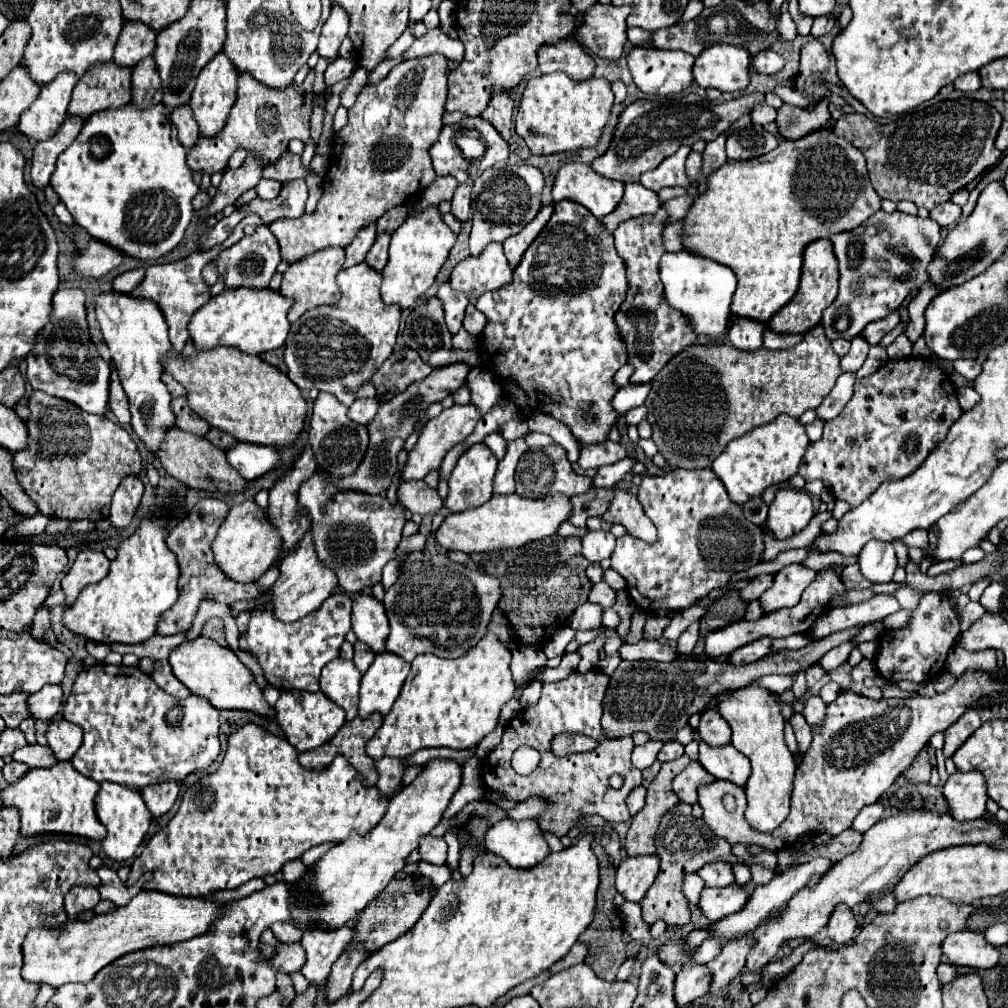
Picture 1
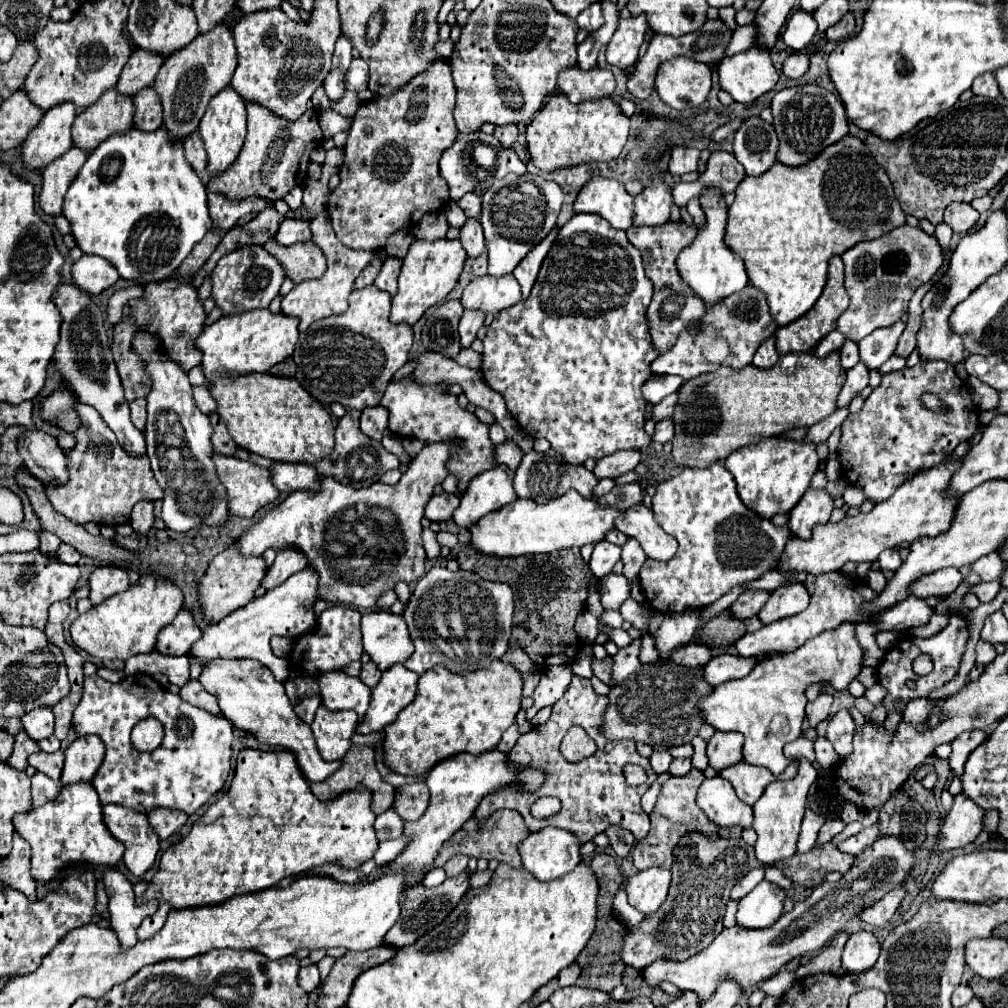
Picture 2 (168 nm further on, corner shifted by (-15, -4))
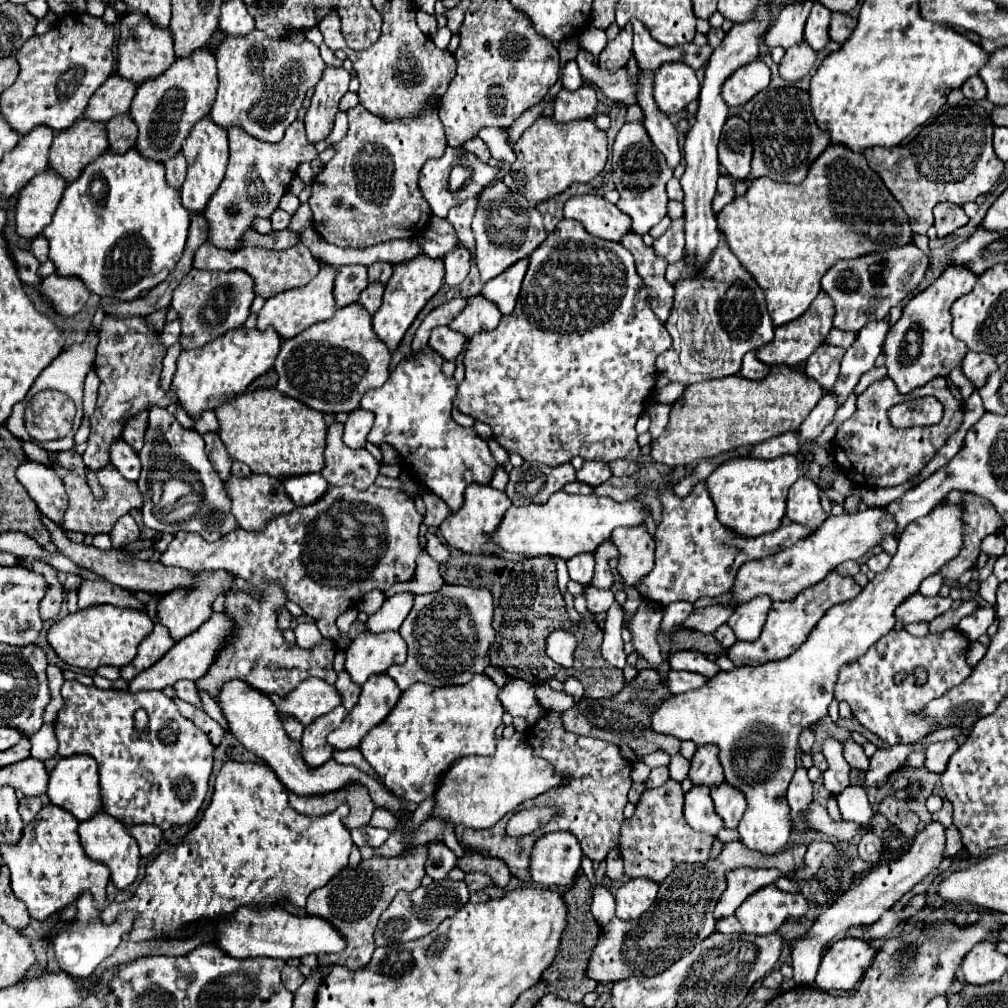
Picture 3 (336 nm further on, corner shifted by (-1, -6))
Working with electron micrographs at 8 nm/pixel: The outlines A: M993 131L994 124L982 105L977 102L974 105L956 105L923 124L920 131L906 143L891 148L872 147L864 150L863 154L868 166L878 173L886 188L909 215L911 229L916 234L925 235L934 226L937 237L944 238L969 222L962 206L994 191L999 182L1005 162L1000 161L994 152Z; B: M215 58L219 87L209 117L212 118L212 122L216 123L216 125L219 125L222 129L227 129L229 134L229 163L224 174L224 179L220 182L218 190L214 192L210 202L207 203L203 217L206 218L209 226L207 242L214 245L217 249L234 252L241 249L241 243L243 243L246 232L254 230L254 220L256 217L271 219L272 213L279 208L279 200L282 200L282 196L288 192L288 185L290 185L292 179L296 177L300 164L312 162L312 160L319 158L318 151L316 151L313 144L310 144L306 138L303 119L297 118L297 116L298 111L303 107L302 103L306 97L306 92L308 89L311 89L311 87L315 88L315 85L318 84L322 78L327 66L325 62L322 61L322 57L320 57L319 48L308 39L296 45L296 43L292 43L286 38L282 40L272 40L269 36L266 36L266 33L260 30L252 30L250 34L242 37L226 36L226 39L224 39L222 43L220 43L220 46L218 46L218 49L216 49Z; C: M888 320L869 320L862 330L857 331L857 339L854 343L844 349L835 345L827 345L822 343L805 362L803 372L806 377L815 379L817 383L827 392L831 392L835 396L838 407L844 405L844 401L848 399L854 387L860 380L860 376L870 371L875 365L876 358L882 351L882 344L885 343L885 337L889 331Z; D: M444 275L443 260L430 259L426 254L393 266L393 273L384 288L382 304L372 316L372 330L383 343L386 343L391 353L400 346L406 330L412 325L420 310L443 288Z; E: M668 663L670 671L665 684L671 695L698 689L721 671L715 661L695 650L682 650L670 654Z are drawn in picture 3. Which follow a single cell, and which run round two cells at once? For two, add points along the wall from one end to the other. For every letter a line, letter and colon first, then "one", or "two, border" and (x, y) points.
A: two, border (961, 206), (946, 201), (939, 202), (932, 209), (933, 225)
B: two, border (297, 118), (276, 142), (262, 141), (240, 126), (230, 126), (227, 129)
C: two, border (845, 349), (839, 362), (837, 379), (829, 389), (830, 391)
D: one
E: two, border (670, 668), (698, 672), (708, 679)

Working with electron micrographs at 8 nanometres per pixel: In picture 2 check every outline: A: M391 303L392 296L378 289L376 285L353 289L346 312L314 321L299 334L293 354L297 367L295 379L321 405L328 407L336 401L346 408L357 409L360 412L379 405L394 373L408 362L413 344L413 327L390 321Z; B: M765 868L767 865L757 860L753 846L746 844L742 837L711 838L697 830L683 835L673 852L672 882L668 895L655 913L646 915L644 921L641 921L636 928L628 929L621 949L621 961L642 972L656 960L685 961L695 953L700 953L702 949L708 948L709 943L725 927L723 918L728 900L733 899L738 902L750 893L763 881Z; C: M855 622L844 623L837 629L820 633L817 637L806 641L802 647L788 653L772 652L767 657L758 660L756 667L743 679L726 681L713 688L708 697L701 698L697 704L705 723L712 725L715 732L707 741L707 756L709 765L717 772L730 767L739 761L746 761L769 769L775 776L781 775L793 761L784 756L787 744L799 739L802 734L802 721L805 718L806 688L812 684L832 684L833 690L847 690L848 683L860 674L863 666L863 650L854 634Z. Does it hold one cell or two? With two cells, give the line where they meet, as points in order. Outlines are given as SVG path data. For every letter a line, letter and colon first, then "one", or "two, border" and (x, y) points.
A: one
B: two, border (764, 868), (753, 868), (746, 872), (731, 887), (729, 892), (730, 898)
C: two, border (715, 730), (737, 731), (744, 738), (742, 745), (743, 759)

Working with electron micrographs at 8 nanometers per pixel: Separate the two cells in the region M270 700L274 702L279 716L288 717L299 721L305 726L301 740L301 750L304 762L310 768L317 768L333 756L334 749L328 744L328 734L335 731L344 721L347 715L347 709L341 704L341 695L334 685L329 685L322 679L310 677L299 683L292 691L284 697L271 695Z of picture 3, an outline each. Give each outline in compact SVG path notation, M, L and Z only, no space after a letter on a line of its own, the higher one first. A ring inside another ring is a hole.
M310 677L302 681L302 683L299 683L284 697L273 694L270 696L270 700L274 702L279 716L295 719L295 721L299 721L303 726L310 725L317 718L329 713L329 711L333 711L335 707L341 705L341 695L338 694L336 687L316 677Z
M341 704L329 711L320 718L317 718L310 725L305 726L301 740L301 750L304 762L310 768L317 768L333 756L334 749L328 744L328 734L346 718L347 709Z

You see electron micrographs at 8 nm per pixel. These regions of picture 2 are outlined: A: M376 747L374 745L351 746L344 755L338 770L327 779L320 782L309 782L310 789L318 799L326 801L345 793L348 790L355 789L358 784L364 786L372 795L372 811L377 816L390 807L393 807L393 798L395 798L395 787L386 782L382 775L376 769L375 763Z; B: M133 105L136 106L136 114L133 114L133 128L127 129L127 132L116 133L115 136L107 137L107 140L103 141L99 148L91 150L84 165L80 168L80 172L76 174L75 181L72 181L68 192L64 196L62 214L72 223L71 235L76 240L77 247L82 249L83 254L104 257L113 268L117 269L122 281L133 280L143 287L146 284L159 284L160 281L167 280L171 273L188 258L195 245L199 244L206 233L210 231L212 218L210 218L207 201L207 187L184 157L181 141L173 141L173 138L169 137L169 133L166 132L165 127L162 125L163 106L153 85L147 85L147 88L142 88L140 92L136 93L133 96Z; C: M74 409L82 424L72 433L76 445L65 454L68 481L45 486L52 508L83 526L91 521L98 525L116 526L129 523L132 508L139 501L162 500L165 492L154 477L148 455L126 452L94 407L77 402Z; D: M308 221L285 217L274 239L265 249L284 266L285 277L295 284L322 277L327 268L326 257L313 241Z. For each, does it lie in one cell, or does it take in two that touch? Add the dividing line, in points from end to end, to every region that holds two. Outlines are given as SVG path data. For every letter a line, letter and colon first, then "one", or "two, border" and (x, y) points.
A: one
B: two, border (161, 125), (153, 131), (142, 131), (139, 128), (133, 128)
C: one
D: two, border (275, 237), (282, 245), (289, 245), (307, 239), (312, 240)

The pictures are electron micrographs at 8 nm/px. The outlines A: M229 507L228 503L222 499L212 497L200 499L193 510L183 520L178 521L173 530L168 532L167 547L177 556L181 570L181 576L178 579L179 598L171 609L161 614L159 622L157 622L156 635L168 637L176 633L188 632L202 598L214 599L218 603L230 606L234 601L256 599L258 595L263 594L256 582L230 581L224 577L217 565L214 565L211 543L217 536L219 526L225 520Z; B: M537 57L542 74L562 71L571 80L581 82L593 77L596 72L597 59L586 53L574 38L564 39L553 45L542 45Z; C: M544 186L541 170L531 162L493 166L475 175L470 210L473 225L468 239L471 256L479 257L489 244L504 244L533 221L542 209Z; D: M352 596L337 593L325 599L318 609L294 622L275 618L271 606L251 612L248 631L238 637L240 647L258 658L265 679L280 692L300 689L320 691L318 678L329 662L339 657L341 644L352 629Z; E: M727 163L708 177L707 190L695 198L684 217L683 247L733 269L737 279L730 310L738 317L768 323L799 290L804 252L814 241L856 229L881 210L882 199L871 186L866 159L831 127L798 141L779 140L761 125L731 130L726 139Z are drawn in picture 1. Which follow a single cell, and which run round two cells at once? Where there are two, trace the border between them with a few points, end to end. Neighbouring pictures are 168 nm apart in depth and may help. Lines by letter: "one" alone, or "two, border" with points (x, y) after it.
A: one
B: one
C: one
D: one
E: two, border (780, 140), (776, 147), (755, 158), (728, 160)

